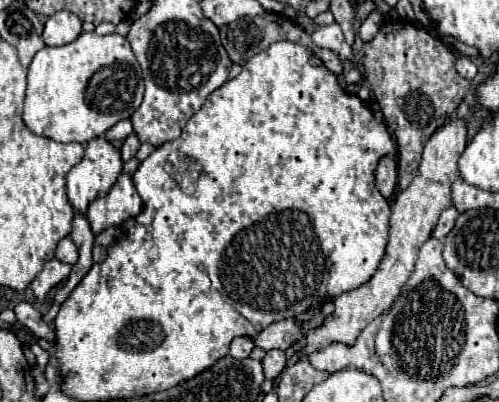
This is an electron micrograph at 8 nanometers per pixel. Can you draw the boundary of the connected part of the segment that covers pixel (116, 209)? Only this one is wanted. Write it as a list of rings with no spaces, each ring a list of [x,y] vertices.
[[[121,174],[107,196],[97,198],[89,204],[87,220],[91,224],[91,230],[99,234],[109,226],[119,226],[121,222],[137,216],[143,208],[143,202],[135,194],[137,190],[131,174]]]

